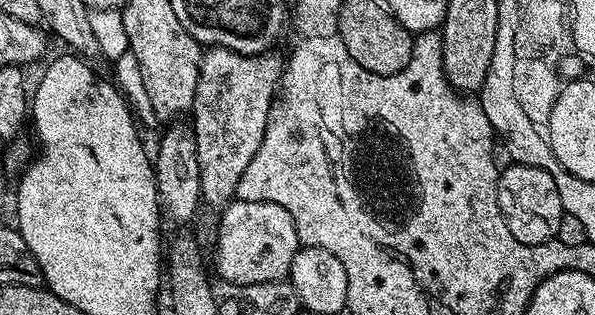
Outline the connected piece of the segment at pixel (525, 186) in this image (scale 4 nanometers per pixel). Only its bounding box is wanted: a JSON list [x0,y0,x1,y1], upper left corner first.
[497,165,564,246]

